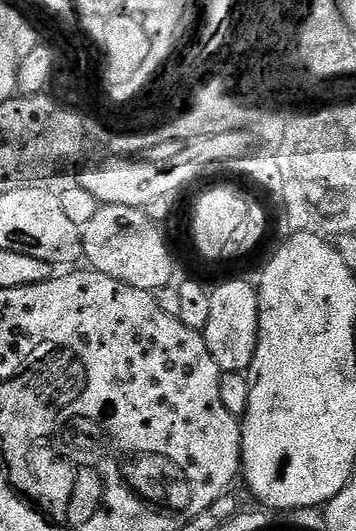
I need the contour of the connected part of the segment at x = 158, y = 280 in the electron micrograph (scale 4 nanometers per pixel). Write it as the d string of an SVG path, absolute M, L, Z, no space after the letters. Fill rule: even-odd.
M108 204L106 206L99 206L98 212L96 213L96 217L92 217L92 221L88 221L88 225L82 228L82 253L87 263L93 270L99 271L100 273L104 273L108 277L112 277L116 281L124 281L128 285L132 285L136 289L140 289L141 291L148 291L151 293L156 293L162 287L171 286L172 280L170 279L174 275L174 259L170 256L170 247L166 244L166 239L162 236L163 228L159 226L159 224L154 223L150 220L145 213L145 210L140 208L124 208L123 205L112 205Z

